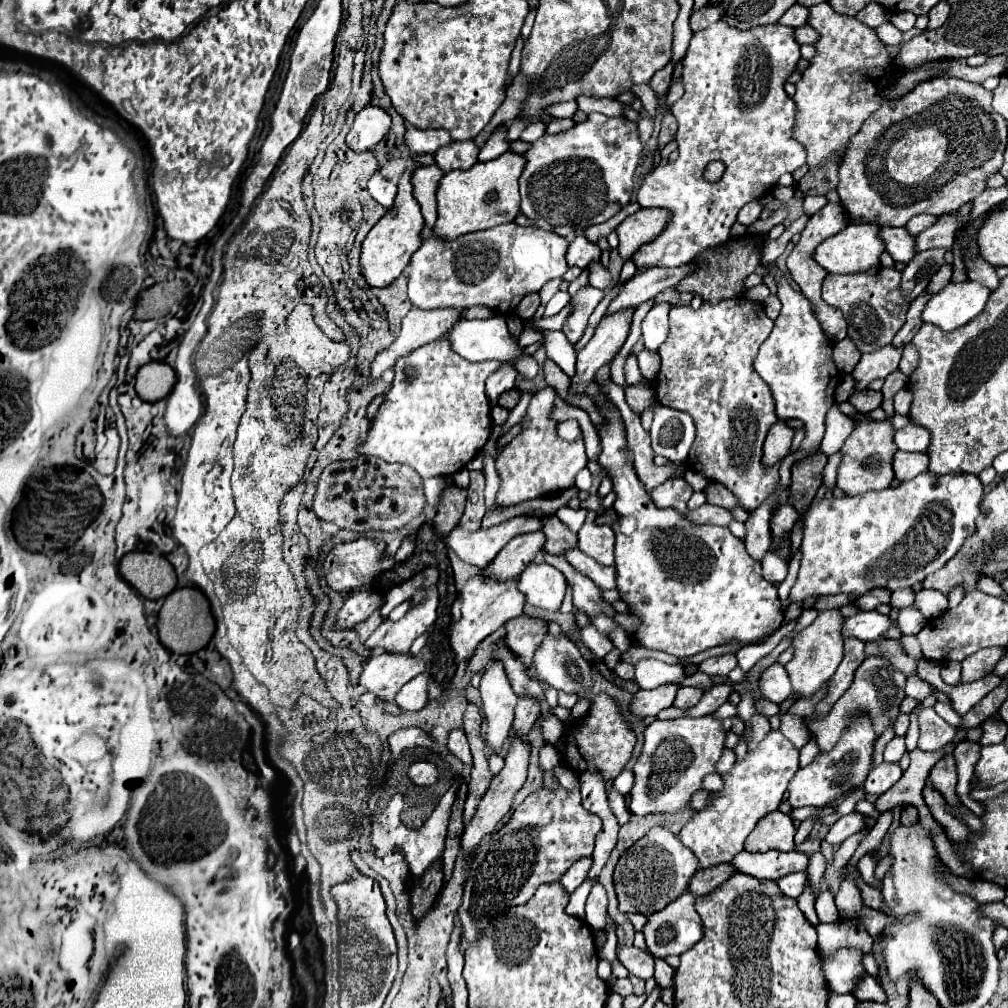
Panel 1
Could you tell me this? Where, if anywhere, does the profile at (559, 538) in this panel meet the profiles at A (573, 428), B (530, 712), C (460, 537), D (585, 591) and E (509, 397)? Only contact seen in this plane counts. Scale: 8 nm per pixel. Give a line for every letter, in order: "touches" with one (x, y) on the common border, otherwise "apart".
A: apart
B: apart
C: touches (542, 523)
D: touches (552, 553)
E: apart

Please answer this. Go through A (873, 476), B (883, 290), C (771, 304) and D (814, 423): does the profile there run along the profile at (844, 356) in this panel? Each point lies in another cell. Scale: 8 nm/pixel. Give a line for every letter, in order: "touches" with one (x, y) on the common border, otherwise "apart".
A: apart
B: touches (854, 344)
C: apart
D: touches (833, 360)

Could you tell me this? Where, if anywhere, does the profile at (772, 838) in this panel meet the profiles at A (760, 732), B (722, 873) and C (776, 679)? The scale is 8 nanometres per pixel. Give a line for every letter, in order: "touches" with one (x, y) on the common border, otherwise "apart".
A: apart
B: apart
C: apart

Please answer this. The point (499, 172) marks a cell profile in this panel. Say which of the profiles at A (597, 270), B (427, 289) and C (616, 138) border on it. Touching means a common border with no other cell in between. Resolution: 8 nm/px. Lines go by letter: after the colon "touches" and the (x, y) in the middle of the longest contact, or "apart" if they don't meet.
A: apart
B: touches (470, 232)
C: touches (518, 183)

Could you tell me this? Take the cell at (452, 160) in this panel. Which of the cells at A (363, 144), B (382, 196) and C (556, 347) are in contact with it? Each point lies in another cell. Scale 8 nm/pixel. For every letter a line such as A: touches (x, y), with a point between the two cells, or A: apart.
A: apart
B: apart
C: apart

